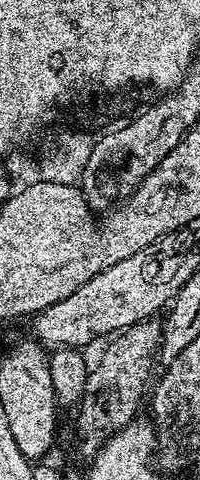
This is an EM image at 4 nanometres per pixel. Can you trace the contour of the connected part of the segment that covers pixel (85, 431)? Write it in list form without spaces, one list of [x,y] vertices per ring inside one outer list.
[[[151,317],[142,322],[131,324],[124,330],[114,333],[108,339],[109,347],[101,354],[101,363],[97,367],[90,369],[86,376],[86,386],[82,393],[81,401],[76,407],[77,412],[77,442],[81,445],[81,450],[87,456],[93,456],[102,445],[108,441],[110,435],[116,434],[133,419],[138,417],[137,409],[141,406],[141,397],[146,394],[151,386],[153,374],[153,361],[156,363],[159,358],[161,348],[162,323],[157,323],[156,317]]]

